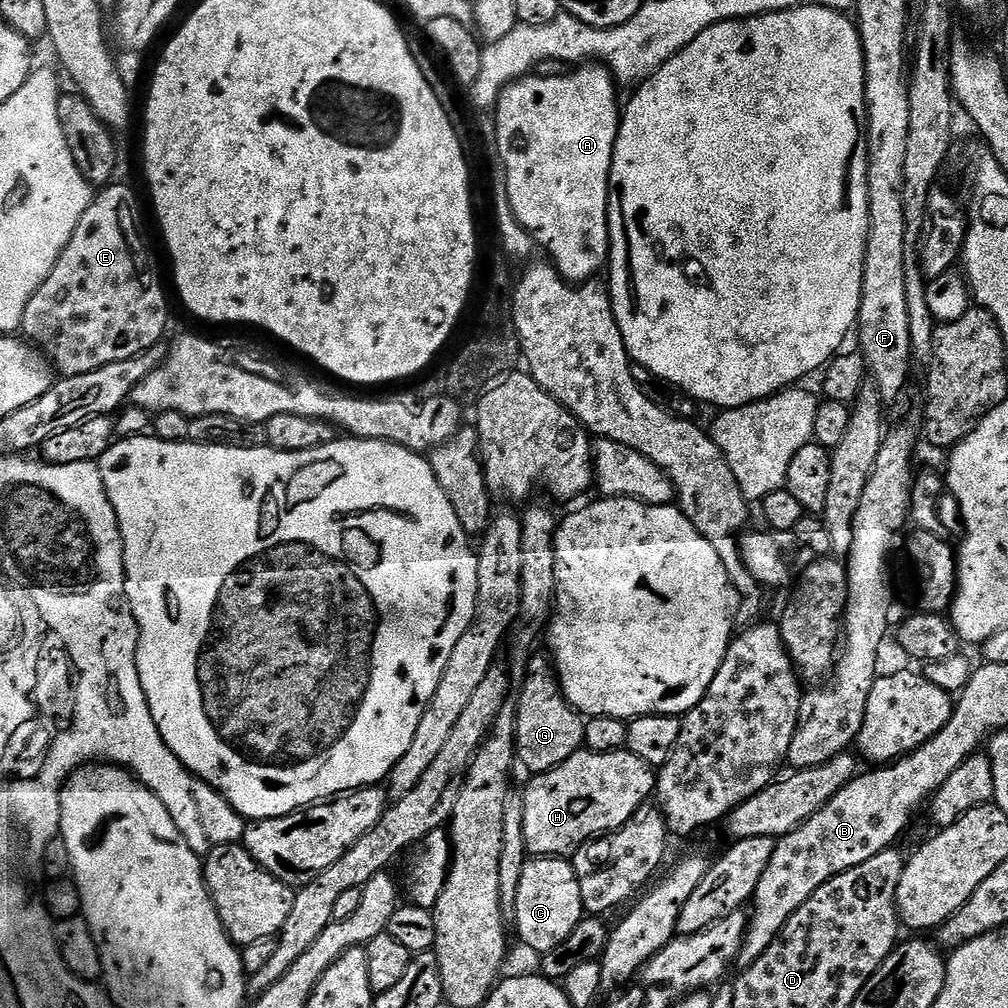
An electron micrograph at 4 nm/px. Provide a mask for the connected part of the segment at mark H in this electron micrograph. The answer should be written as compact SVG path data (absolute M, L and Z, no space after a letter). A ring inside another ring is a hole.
M581 750L554 770L533 775L522 797L529 857L568 858L597 836L617 832L653 795L656 777L653 765L627 750Z

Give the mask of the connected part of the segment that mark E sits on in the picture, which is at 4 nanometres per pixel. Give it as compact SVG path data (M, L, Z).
M109 183L95 193L70 242L66 242L58 262L54 262L54 270L50 270L46 282L42 282L34 298L30 298L20 323L23 335L48 357L61 377L90 374L90 370L98 370L98 366L134 358L134 354L157 347L168 328L168 300L140 237L140 208L136 205L136 196L126 185L116 183Z

